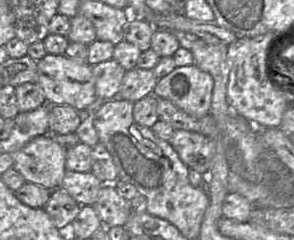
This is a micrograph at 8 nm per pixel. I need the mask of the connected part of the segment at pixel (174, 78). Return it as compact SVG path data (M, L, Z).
M196 65L176 67L157 81L153 94L200 118L210 113L214 81Z

